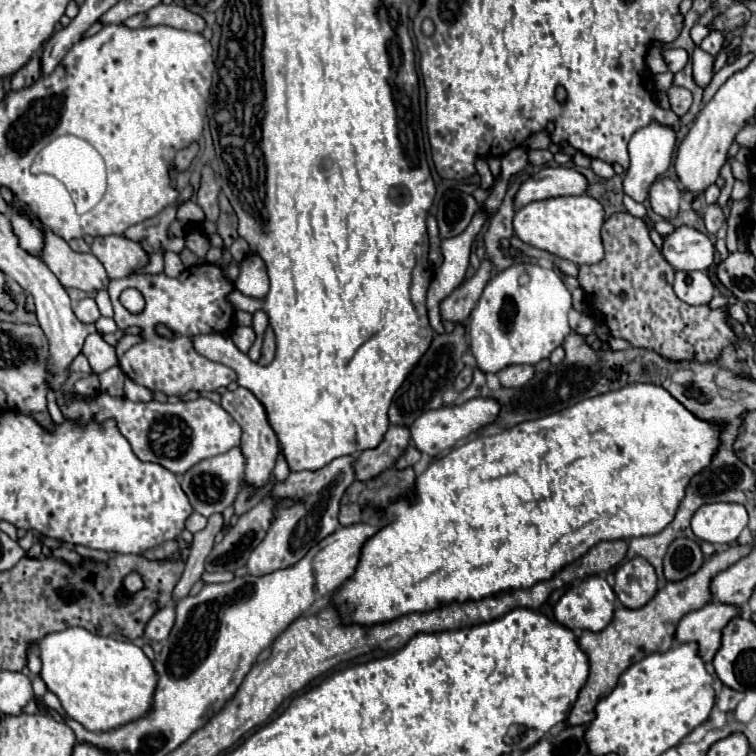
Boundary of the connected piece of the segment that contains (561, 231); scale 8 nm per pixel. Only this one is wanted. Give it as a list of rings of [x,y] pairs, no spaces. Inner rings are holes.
[[[588,194],[556,196],[530,202],[520,210],[516,210],[512,220],[514,232],[522,242],[546,250],[554,256],[566,258],[574,264],[596,264],[604,258],[604,246],[600,236],[602,224],[604,224],[602,204]]]

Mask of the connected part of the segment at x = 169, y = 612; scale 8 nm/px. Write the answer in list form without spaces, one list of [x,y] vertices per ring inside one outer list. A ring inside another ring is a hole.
[[[172,604],[166,606],[166,608],[162,608],[162,610],[158,610],[148,620],[148,624],[144,628],[144,636],[148,640],[156,640],[156,642],[166,640],[168,634],[170,634],[170,630],[172,630],[172,626],[174,626],[174,618],[176,618],[176,612],[174,612],[174,606]]]

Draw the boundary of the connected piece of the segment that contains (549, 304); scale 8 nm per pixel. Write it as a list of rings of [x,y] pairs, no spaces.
[[[512,264],[510,268],[494,274],[476,302],[468,324],[470,350],[478,368],[488,374],[514,364],[538,364],[540,360],[546,360],[572,332],[568,324],[570,310],[570,290],[564,286],[560,274],[550,268]]]

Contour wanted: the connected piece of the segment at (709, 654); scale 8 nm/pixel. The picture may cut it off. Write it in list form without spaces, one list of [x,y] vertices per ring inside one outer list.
[[[710,602],[710,604],[702,606],[700,610],[688,612],[678,622],[674,638],[680,644],[696,642],[698,644],[698,656],[702,656],[704,662],[712,662],[716,650],[720,648],[722,628],[738,614],[740,612],[736,606]]]

